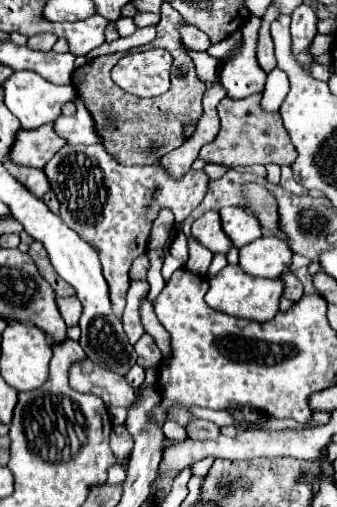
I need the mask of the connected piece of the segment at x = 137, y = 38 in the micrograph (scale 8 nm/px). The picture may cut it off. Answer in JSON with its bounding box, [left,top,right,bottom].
[86,25,156,61]

